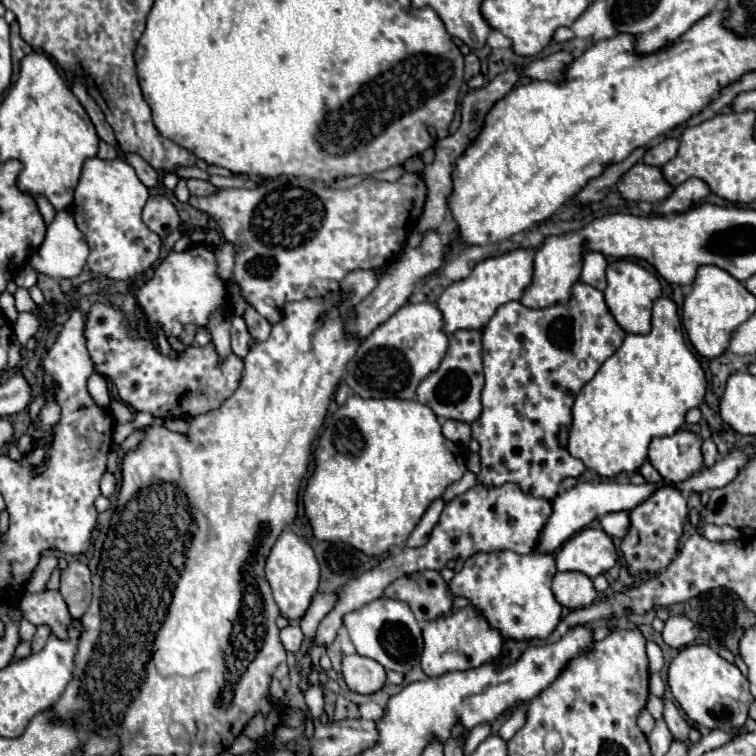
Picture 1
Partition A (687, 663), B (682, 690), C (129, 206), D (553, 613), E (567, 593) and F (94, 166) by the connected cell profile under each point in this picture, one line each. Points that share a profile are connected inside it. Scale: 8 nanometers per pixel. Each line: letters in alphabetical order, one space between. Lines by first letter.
A B
C F
D
E

